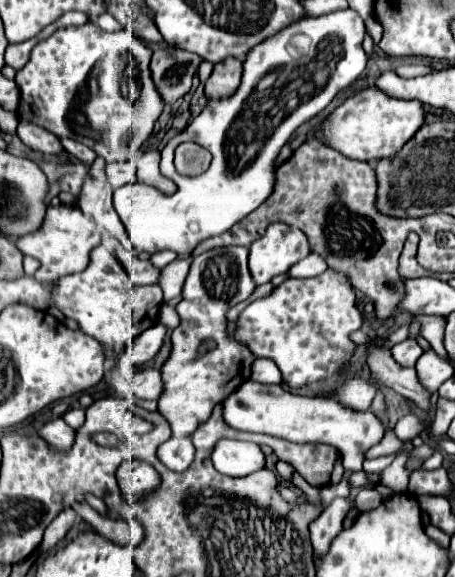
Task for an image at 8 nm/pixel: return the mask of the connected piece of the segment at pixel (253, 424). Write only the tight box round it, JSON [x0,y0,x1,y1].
[223,380,385,472]

